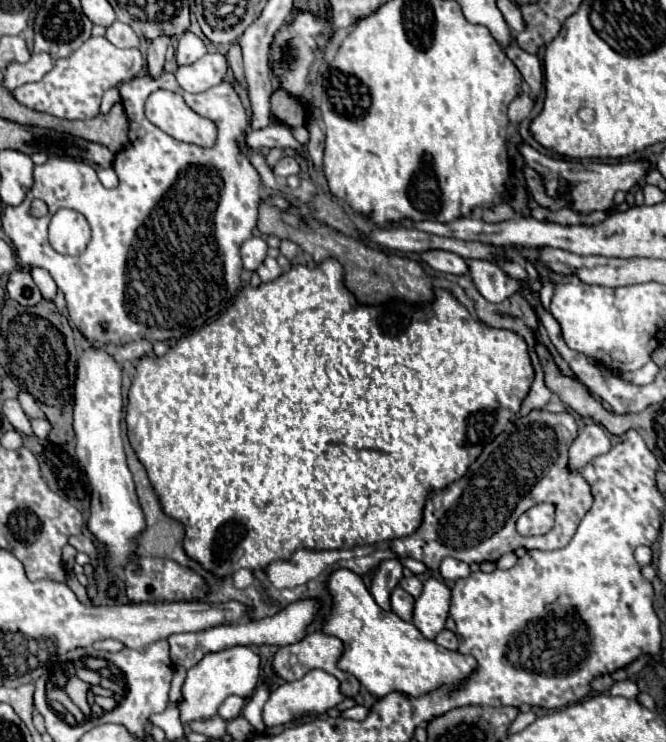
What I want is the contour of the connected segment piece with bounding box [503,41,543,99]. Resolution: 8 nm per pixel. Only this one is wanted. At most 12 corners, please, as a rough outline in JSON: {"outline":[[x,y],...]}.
{"outline":[[517,41],[503,51],[529,83],[533,99],[543,85],[541,63]]}

